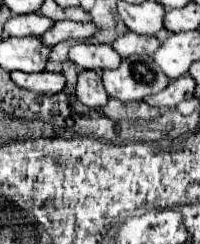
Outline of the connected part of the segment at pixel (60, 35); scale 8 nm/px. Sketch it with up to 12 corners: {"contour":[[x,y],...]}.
{"contour":[[56,22],[40,40],[44,46],[94,34],[92,22]]}

